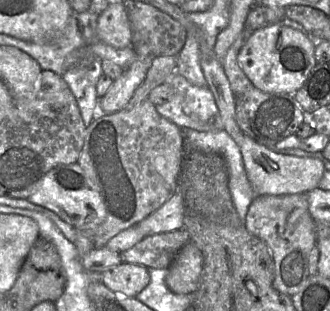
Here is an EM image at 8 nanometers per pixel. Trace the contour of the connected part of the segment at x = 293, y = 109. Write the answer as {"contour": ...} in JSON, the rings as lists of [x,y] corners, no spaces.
{"contour":[[[251,86],[235,97],[235,118],[240,129],[250,138],[264,146],[274,147],[279,141],[295,134],[308,115],[299,107],[293,94],[267,93]]]}

